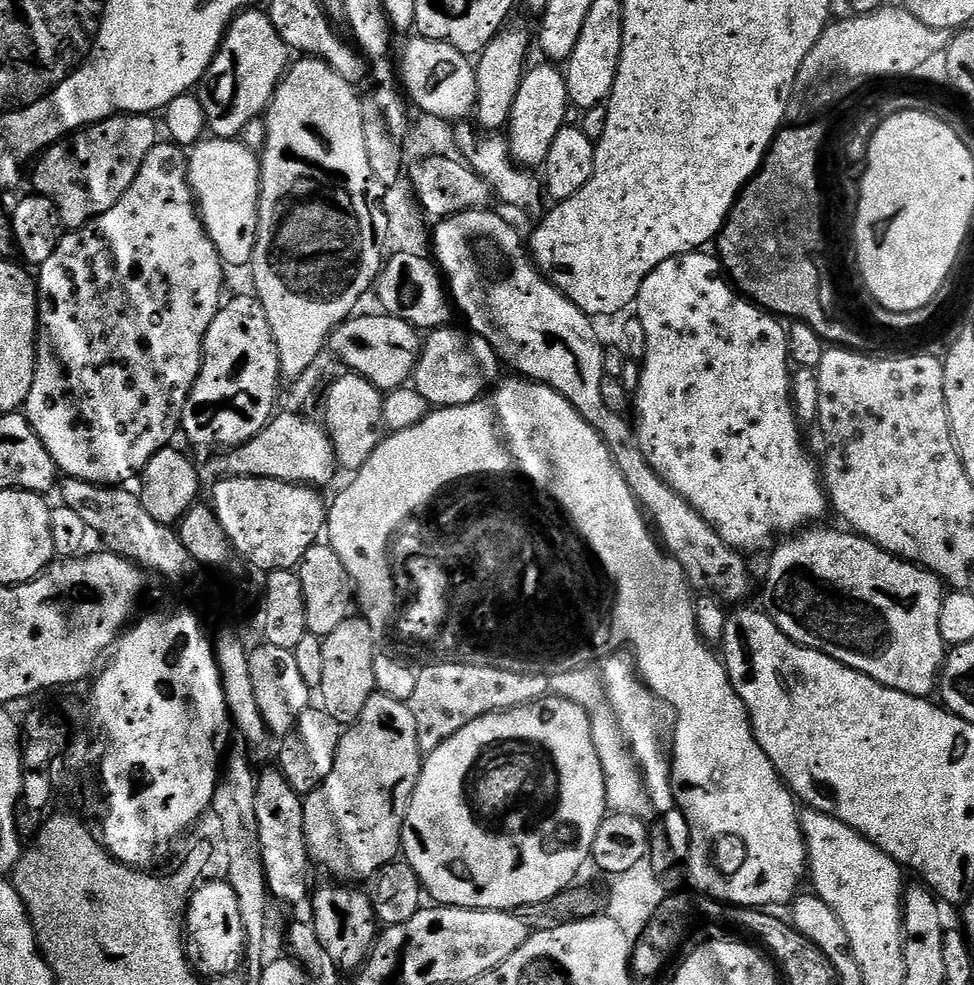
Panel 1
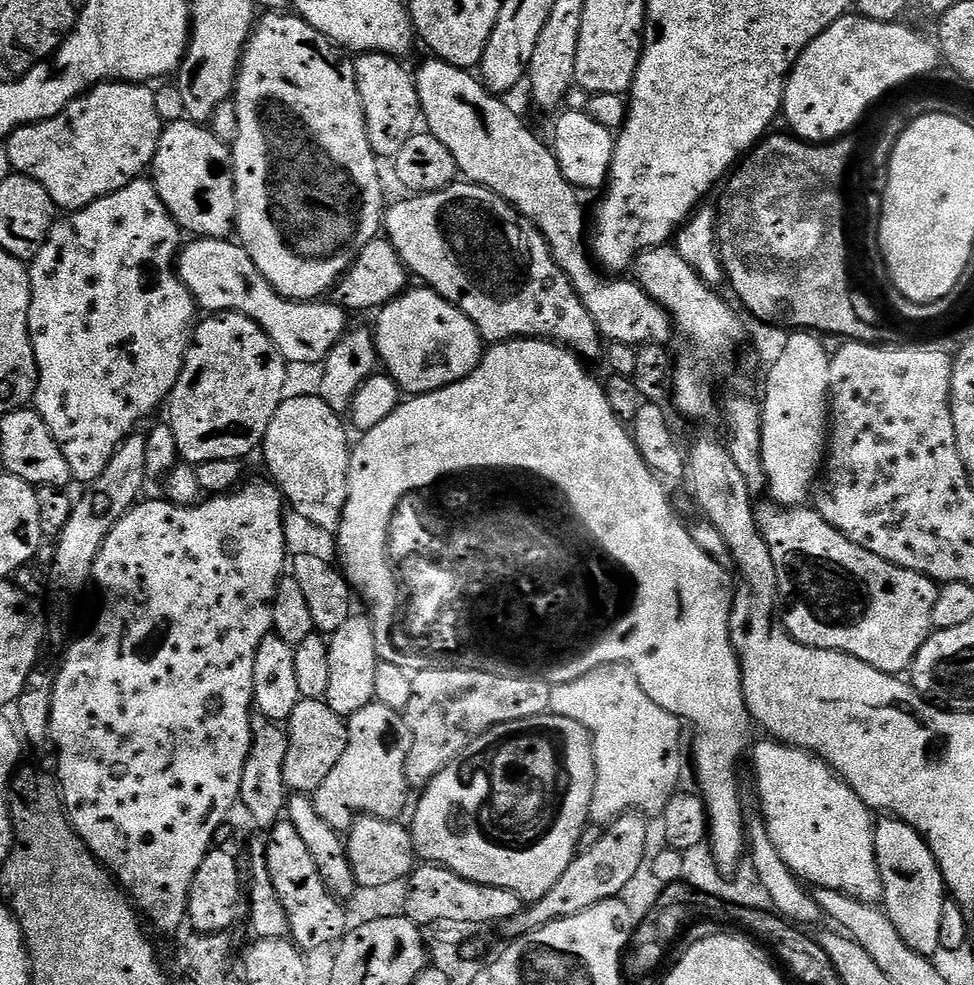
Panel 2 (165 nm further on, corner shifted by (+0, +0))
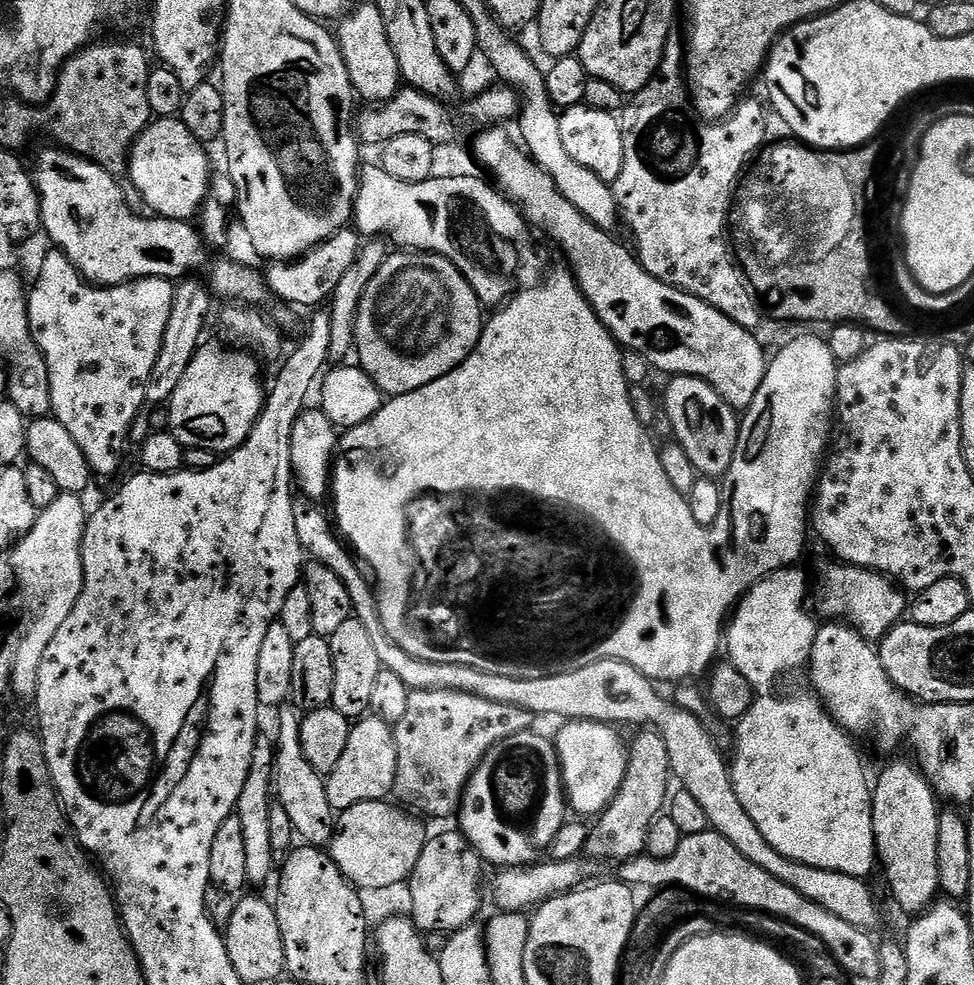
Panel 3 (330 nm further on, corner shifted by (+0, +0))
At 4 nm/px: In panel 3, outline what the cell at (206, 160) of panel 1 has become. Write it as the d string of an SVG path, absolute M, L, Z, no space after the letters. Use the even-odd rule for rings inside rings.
M160 118L149 124L130 153L132 184L145 206L153 208L148 210L166 220L191 221L199 213L210 179L207 150L180 118Z

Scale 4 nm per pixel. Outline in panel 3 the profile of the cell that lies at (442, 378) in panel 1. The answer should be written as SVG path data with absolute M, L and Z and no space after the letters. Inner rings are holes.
M393 251L370 278L356 311L354 356L385 397L410 394L458 367L484 332L485 309L466 278L446 258Z

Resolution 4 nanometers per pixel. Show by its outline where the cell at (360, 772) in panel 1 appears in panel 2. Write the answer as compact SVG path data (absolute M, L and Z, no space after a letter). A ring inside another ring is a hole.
M375 702L347 717L348 741L338 766L330 770L326 782L311 793L312 804L322 820L333 830L347 833L356 817L377 816L399 821L408 804L410 789L406 778L406 758L410 754L412 735L401 713Z

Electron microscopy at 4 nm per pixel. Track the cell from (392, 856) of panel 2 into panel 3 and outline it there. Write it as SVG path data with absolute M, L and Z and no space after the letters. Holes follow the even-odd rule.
M386 800L356 803L337 817L328 850L332 860L342 870L343 876L357 889L386 888L386 886L407 881L418 864L420 854L427 842L428 832L423 825L425 823L405 809L388 803L390 802Z

